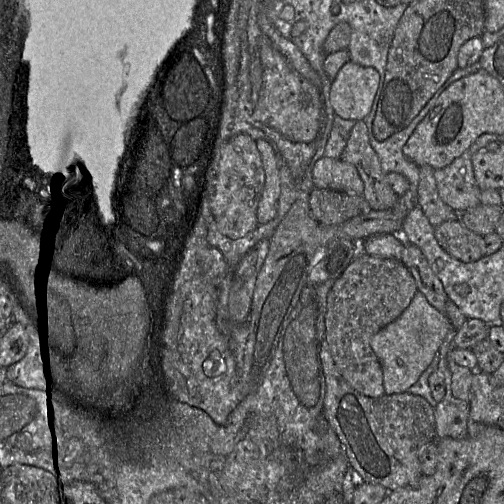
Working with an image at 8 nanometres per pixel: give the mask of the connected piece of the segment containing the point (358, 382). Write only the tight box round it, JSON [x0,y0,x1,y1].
[325,253,417,398]

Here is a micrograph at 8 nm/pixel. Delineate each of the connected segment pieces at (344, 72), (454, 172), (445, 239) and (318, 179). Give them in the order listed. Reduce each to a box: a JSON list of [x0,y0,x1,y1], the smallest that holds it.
[[329,62,378,120],[434,133,503,213],[434,219,484,262],[313,155,364,195]]

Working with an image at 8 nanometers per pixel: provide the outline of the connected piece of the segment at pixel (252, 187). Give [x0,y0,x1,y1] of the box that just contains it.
[203,135,265,239]

